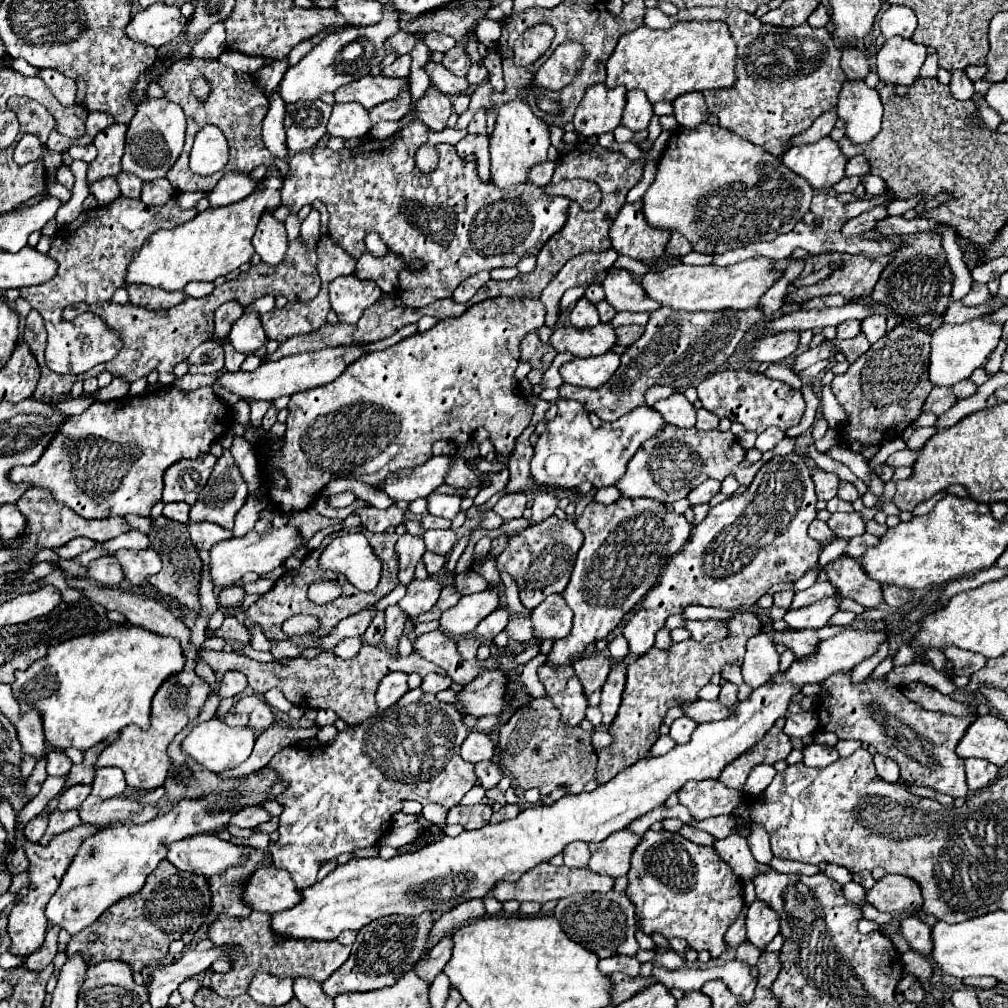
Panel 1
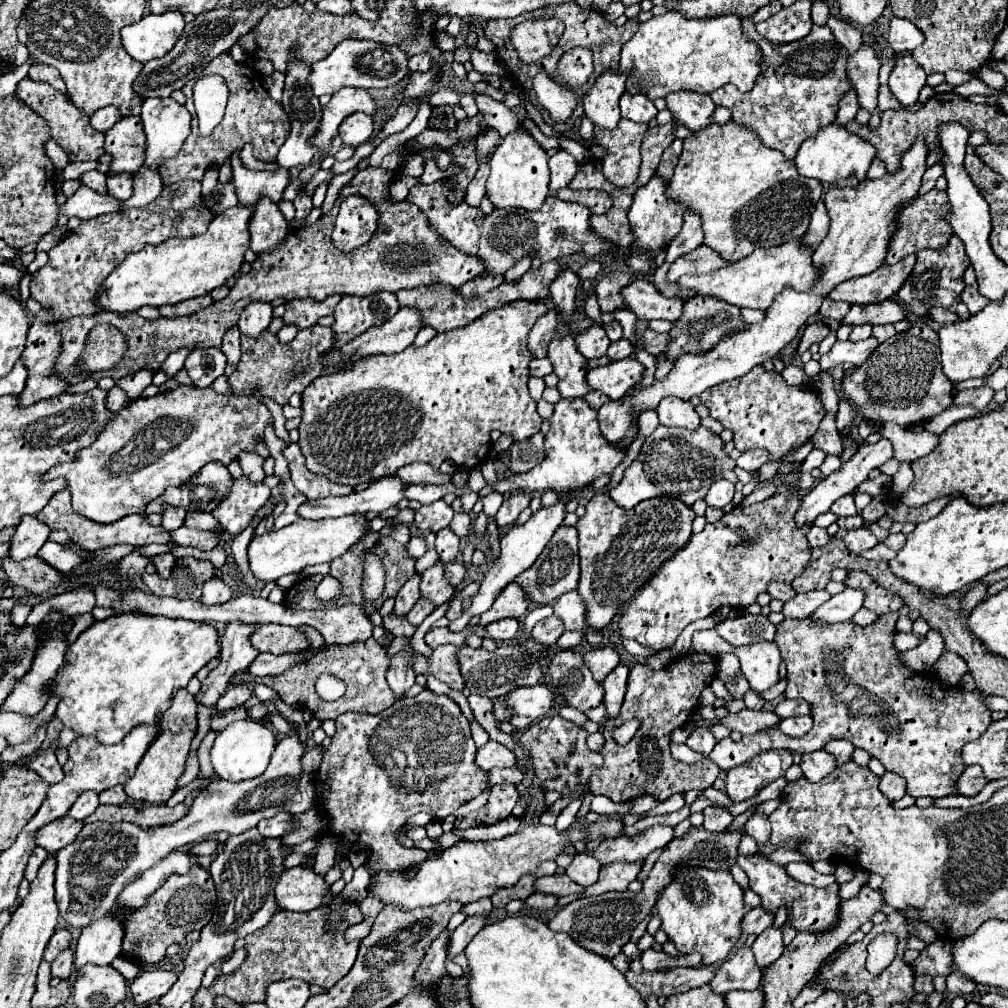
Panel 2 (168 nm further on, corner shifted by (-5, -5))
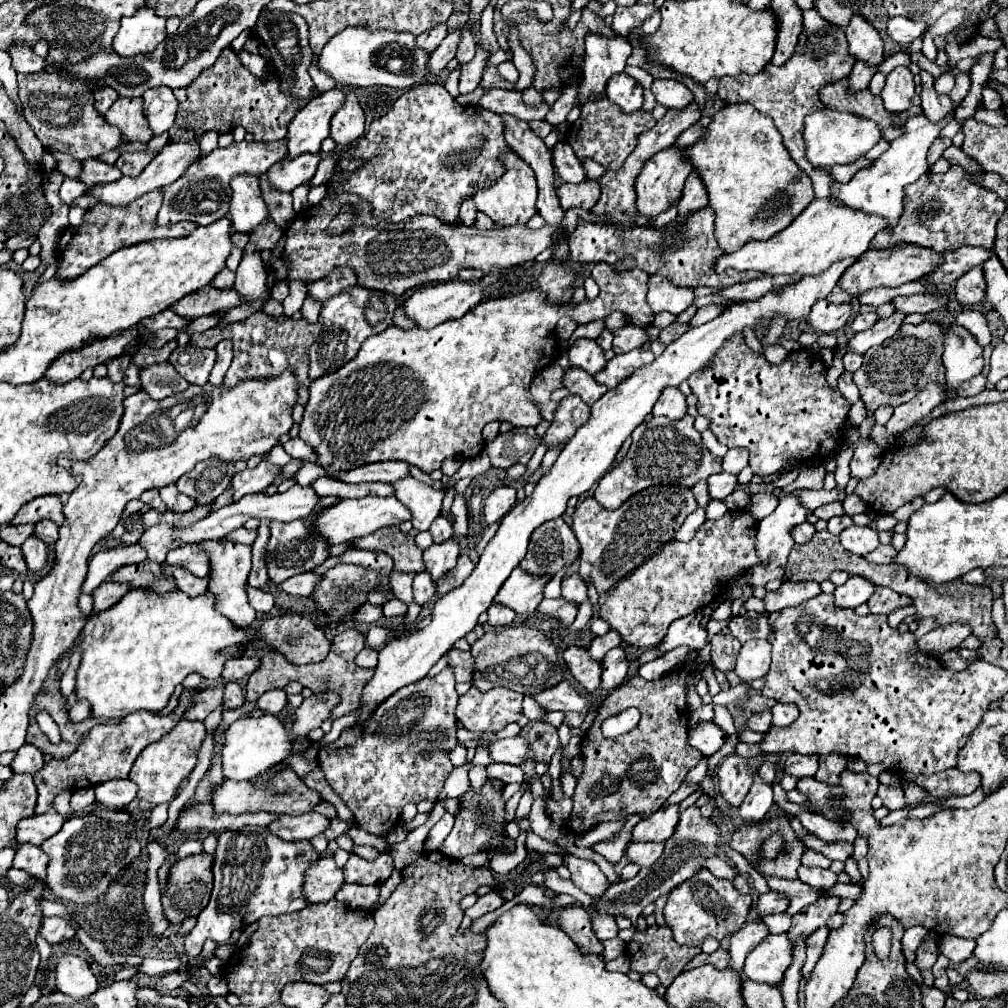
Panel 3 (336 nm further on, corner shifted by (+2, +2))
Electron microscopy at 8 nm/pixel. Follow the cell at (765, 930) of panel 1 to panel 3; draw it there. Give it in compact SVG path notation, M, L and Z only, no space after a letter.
M766 935L758 943L744 963L748 979L758 983L776 985L782 981L786 969L792 963L792 947L786 935Z

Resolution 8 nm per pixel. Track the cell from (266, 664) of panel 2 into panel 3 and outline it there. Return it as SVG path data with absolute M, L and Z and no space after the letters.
M238 657L238 659L228 659L222 671L222 677L228 681L240 681L252 675L260 667L260 657Z

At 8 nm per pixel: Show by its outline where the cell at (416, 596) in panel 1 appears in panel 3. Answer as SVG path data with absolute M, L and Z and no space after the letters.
M450 539L448 543L432 545L424 551L424 565L426 571L432 575L432 581L440 581L452 567L456 567L458 559L458 541Z

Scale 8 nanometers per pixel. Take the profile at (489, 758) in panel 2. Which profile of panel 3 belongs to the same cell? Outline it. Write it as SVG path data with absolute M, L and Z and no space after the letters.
M522 735L490 743L488 753L496 763L512 763L512 765L520 765L520 763L524 763L524 759L530 757L528 743Z

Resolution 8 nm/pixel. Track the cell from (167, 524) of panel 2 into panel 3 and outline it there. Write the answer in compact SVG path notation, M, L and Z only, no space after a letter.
M156 489L144 491L144 495L140 497L140 501L144 501L148 507L152 507L152 509L156 509L156 511L160 511L160 513L164 513L164 511L166 511L166 507L164 507L164 501L160 499L160 493L158 493Z

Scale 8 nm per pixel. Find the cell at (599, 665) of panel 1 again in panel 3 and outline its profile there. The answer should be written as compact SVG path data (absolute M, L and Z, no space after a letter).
M610 631L608 635L596 637L596 639L590 643L588 653L592 655L592 659L602 661L602 659L604 659L604 655L606 655L612 647L618 647L618 645L620 645L620 635L616 635L616 631Z

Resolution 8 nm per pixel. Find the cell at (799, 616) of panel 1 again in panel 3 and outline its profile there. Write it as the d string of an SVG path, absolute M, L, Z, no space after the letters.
M850 577L844 585L836 587L834 591L834 603L836 607L856 607L868 601L868 597L874 593L874 585L864 577Z

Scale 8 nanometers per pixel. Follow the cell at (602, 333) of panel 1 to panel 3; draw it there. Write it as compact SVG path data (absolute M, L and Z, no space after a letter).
M624 325L614 331L614 347L612 349L614 349L614 353L626 353L626 351L642 347L642 343L646 343L646 339L648 339L648 335L644 329Z

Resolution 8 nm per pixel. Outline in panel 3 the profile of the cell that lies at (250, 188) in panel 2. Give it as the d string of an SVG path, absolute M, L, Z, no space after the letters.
M298 155L296 159L282 159L266 171L266 177L274 189L292 191L294 187L314 177L318 161L320 155Z

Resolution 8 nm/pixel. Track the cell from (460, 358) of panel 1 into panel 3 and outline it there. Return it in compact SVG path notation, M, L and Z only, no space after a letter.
M597 263L591 276L600 287L600 295L594 301L582 301L576 305L576 309L572 305L550 305L546 303L546 295L536 289L486 299L472 307L464 317L444 321L428 331L418 327L412 331L402 331L392 325L380 335L366 339L352 363L346 363L338 371L322 375L310 383L310 399L304 407L298 437L312 445L318 457L316 465L322 465L326 471L348 471L352 467L362 467L364 463L376 461L406 461L424 473L430 473L440 469L448 457L470 459L480 455L484 449L482 429L490 421L508 421L514 427L536 427L542 415L532 403L528 389L532 375L559 356L554 327L560 315L570 315L578 323L588 323L594 319L604 319L612 311L622 311L630 323L640 327L652 323L654 319L654 313L646 305L648 275L644 271L616 271L608 263Z

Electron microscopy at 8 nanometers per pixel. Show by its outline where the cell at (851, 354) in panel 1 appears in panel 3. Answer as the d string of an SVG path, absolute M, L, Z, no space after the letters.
M845 371L838 379L838 390L850 402L860 399L859 391L852 379L852 373Z

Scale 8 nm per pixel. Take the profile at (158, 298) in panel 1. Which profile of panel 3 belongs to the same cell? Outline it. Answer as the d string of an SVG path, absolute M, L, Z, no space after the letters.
M208 285L208 287L202 287L200 291L194 291L194 293L186 295L184 299L176 301L170 309L180 317L198 319L202 315L220 313L222 309L232 309L240 303L242 303L242 299L234 291L234 287L226 289L226 291L220 291L212 285Z

